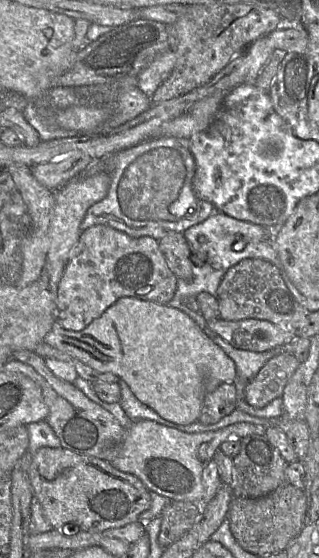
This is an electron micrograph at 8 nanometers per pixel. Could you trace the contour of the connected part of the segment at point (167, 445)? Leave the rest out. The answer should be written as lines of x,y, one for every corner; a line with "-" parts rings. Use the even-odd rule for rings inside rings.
151,420
134,421
127,428
118,453
110,461
116,469
137,476
151,492
171,501
188,501
202,504
204,486
202,471
205,463
213,459
226,440
241,439
249,435
265,435
266,426
238,422
216,431
187,433

